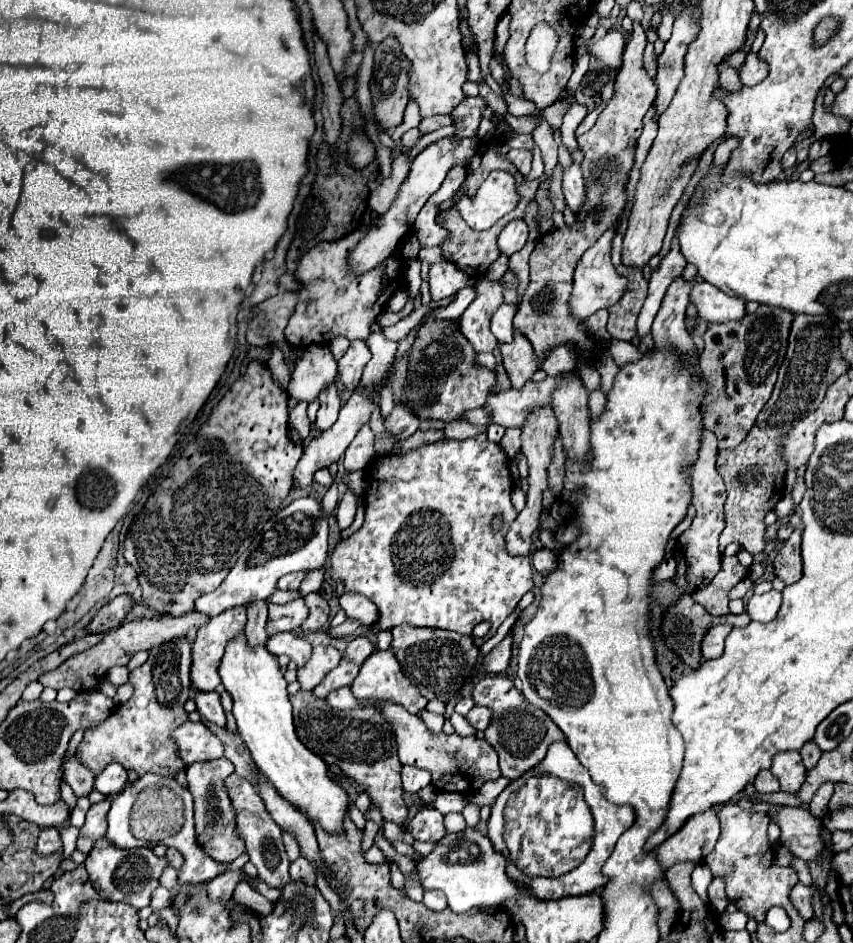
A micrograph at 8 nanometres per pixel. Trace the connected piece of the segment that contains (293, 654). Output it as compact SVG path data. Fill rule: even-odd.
M276 632L268 638L266 642L266 648L268 652L272 654L288 654L296 664L298 668L304 666L304 662L308 662L310 654L312 654L312 646L308 640L296 636L294 632Z

